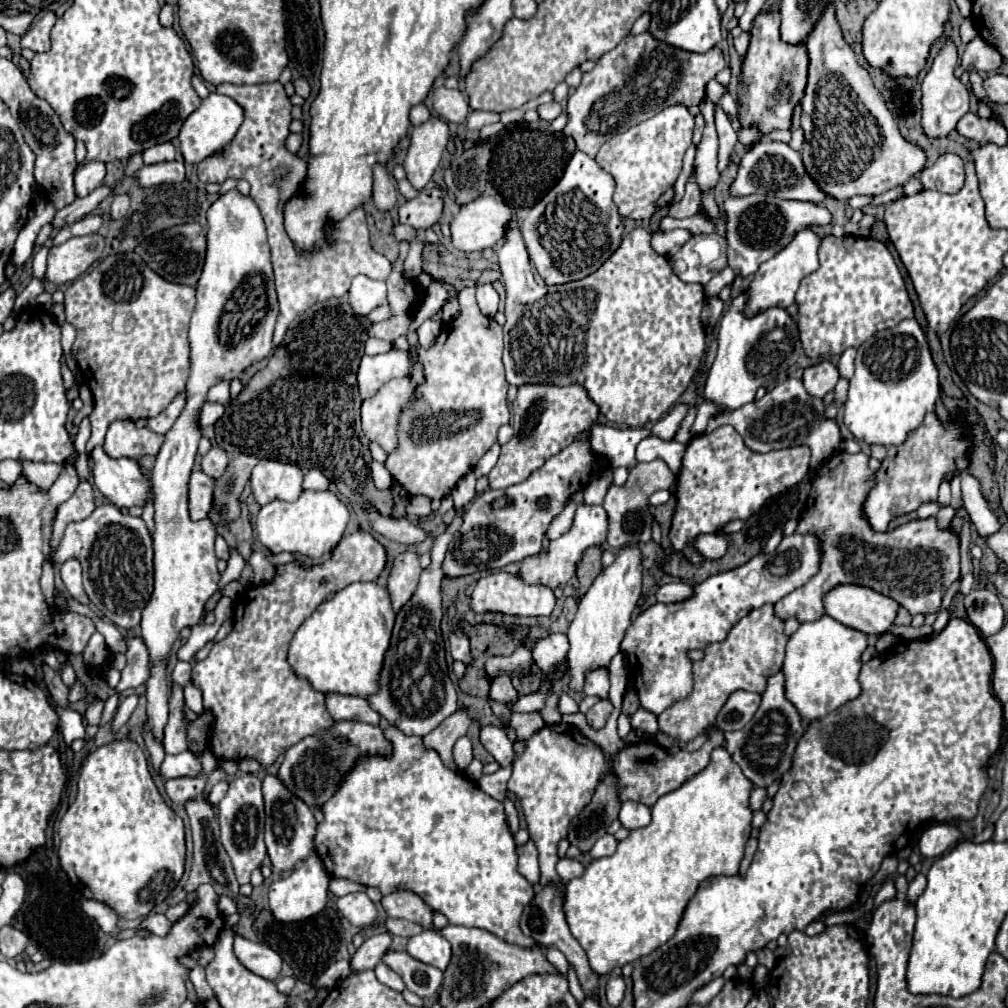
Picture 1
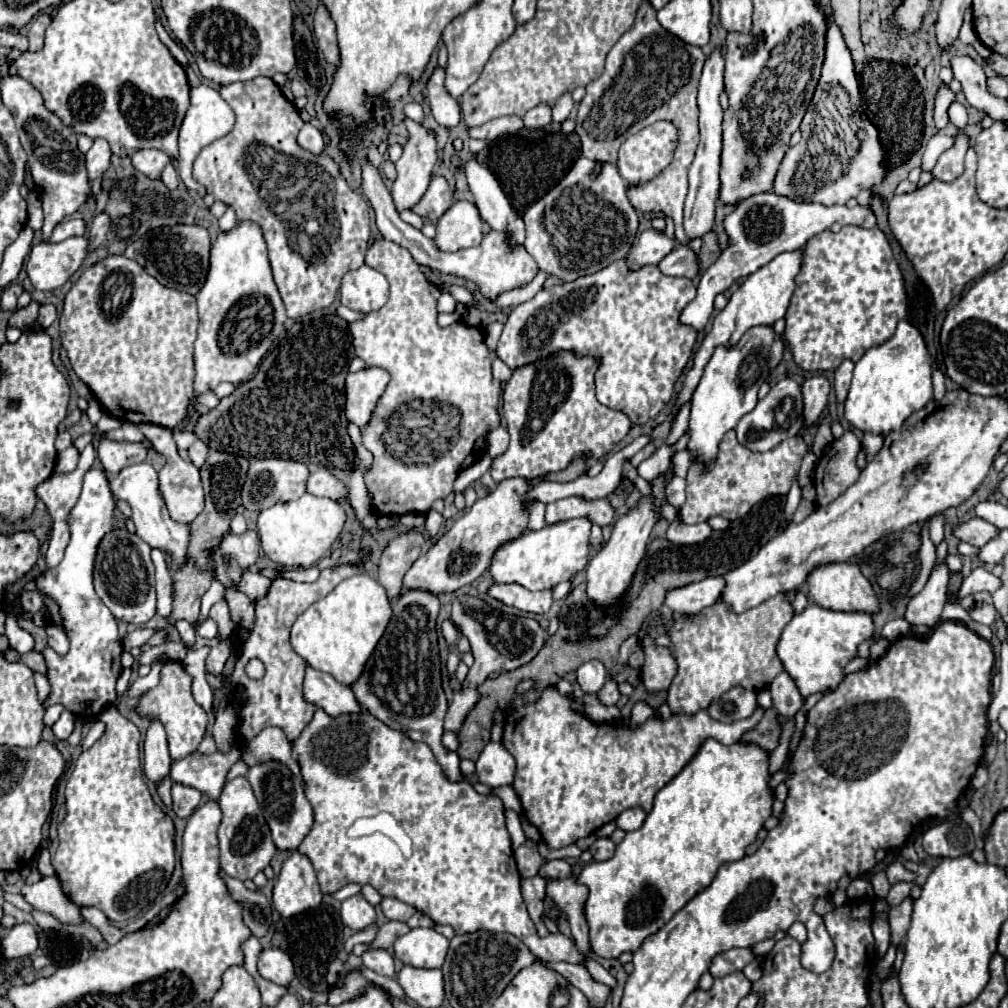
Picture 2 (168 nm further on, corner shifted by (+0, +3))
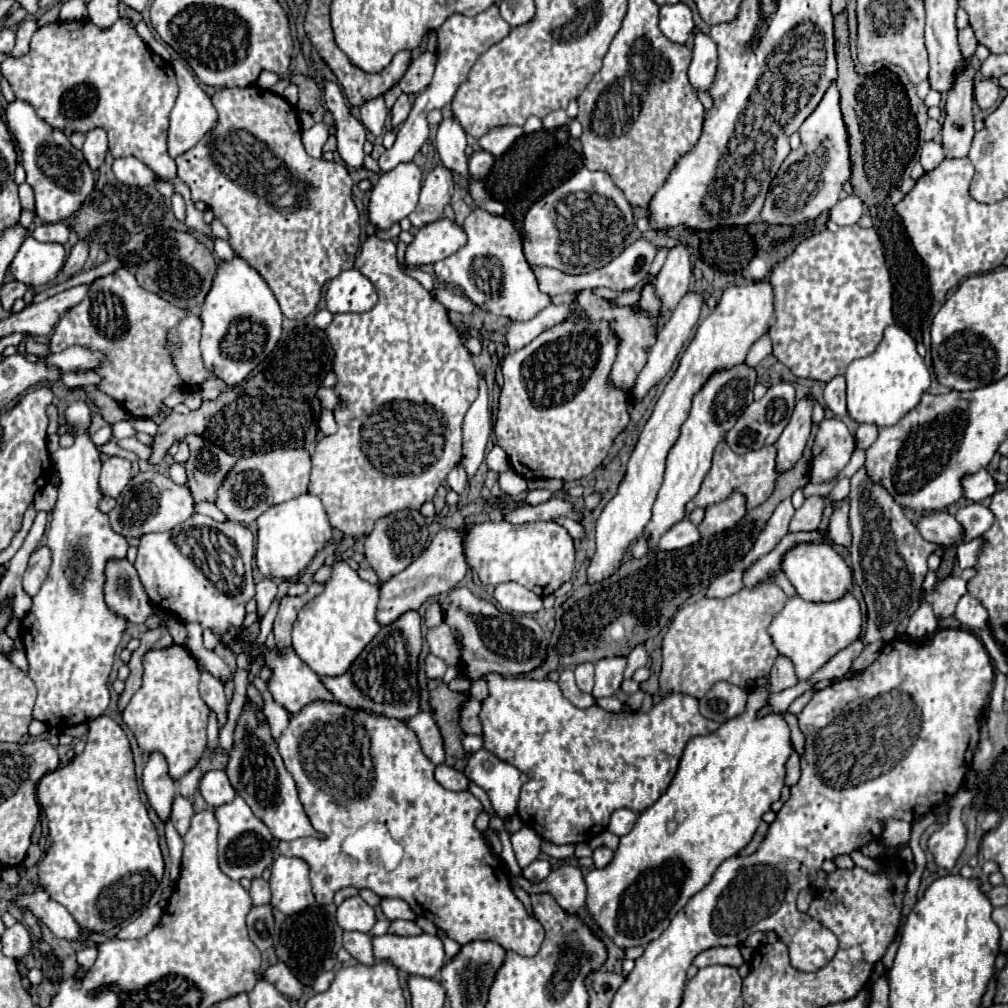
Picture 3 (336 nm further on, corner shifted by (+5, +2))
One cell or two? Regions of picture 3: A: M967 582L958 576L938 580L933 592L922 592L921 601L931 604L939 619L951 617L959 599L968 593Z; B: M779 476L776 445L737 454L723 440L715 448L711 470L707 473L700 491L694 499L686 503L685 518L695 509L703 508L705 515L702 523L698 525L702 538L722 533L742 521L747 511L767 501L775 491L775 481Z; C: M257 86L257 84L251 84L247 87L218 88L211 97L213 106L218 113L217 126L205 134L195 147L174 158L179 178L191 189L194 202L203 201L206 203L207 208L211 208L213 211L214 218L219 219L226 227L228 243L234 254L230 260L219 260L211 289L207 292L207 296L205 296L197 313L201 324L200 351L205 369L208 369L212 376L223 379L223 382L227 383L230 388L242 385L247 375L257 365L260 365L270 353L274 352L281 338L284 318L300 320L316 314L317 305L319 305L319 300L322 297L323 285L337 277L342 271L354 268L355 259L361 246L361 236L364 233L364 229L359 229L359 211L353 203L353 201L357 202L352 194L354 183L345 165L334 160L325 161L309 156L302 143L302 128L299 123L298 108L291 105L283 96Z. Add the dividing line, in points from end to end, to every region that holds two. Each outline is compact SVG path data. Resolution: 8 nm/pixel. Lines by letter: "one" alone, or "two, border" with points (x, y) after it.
A: one
B: two, border (703, 509), (711, 504), (724, 501), (738, 491), (743, 496), (746, 511)
C: two, border (234, 254), (242, 256), (260, 275), (276, 298), (284, 317)

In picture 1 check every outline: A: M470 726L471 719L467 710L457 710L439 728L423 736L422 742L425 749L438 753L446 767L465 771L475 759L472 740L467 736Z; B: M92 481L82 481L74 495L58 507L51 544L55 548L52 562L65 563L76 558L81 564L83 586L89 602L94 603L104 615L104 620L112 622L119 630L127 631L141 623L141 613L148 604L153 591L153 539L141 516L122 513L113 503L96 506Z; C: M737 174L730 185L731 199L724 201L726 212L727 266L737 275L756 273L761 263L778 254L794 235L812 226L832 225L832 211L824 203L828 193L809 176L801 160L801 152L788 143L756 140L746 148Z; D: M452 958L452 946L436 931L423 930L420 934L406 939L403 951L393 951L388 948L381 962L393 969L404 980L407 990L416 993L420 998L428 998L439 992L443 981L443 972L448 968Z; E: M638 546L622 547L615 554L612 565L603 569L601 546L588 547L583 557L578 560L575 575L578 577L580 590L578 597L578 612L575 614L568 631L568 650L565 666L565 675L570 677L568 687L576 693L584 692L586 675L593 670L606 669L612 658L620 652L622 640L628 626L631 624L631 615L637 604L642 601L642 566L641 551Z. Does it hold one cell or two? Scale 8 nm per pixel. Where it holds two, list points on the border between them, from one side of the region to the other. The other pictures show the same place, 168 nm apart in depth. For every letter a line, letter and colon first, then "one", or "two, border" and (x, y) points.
A: two, border (466, 736), (463, 735), (452, 748), (452, 760), (457, 769)
B: two, border (96, 506), (86, 518), (71, 522), (65, 528), (56, 548)
C: two, border (732, 198), (760, 193), (784, 199), (823, 204)
D: two, border (404, 950), (418, 960), (435, 966), (442, 972)
E: two, border (603, 569), (595, 577), (585, 593), (580, 596)

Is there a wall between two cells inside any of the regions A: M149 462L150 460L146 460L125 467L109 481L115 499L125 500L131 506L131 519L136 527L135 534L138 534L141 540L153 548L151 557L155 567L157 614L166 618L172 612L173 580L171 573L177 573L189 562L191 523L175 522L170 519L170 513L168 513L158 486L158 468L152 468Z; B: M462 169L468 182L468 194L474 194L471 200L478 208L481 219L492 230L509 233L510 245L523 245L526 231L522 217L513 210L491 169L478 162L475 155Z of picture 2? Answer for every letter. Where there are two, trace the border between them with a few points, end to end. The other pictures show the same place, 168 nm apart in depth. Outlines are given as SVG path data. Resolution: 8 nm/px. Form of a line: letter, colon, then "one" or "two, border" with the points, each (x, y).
A: two, border (153, 549), (159, 549), (163, 553), (165, 566), (170, 573)
B: one

